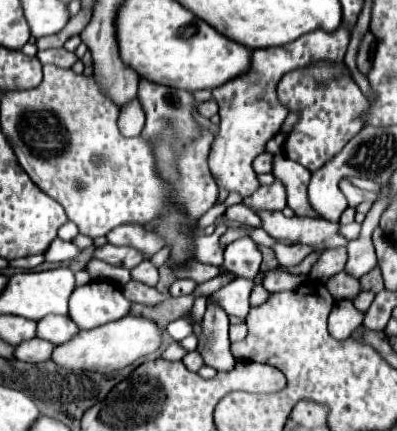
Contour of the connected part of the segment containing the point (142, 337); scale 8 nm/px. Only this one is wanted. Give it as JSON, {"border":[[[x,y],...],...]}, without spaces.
{"border":[[[127,315],[127,317],[121,317],[119,321],[105,323],[101,327],[89,329],[89,331],[79,331],[77,339],[69,339],[69,343],[57,345],[53,349],[53,359],[51,361],[57,363],[59,367],[73,369],[73,371],[111,373],[111,371],[123,369],[123,367],[135,363],[137,359],[157,351],[159,345],[161,345],[161,331],[163,329],[157,327],[149,319]]]}

